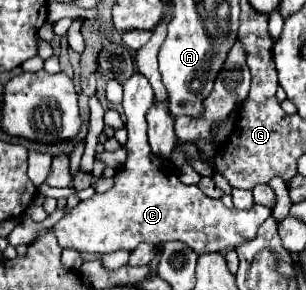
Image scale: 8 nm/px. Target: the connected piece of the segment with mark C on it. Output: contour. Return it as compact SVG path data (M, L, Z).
M135 73L125 85L123 85L123 109L125 109L125 127L129 131L127 139L127 163L117 171L115 185L105 191L105 193L95 193L87 201L81 201L77 207L73 207L59 223L55 223L49 229L43 229L35 235L35 241L43 237L45 233L53 233L63 249L75 249L79 253L97 253L97 255L107 255L115 251L133 251L139 243L151 243L159 245L163 241L181 241L189 245L195 253L209 253L209 251L227 251L235 249L237 245L243 245L251 241L257 235L259 225L269 217L271 209L265 205L253 205L251 209L237 209L231 207L227 209L219 199L211 199L197 185L185 185L179 181L175 165L167 159L161 159L153 155L149 141L147 141L147 111L153 105L153 89L147 81L145 75Z

